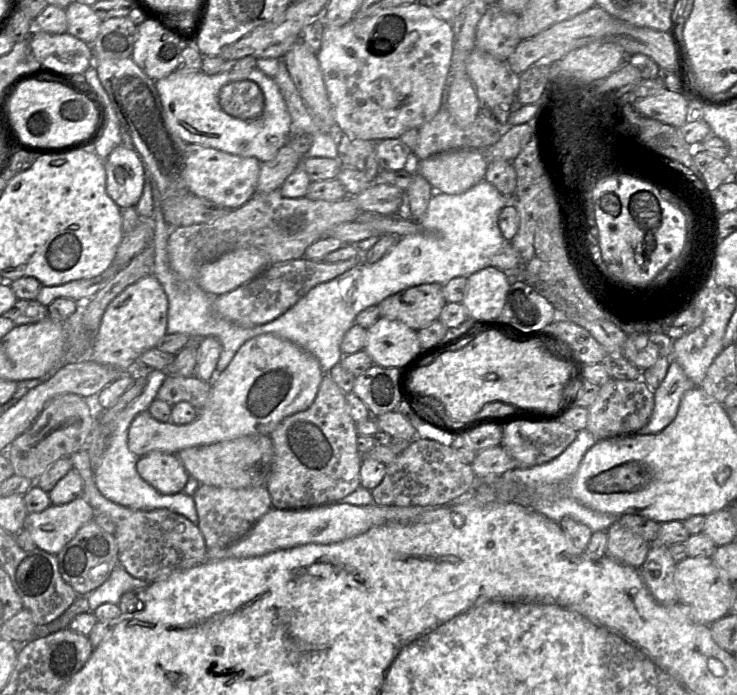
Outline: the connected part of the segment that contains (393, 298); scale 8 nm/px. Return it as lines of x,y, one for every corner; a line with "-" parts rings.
421,284
388,296
378,304
380,317
403,322
415,331
439,320
442,308
447,303
443,285

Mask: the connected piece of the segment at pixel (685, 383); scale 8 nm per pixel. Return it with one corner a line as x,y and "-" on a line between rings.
674,360
668,372
654,391
654,409
649,422
637,434
657,434
668,427
676,418
683,395
696,387
683,368

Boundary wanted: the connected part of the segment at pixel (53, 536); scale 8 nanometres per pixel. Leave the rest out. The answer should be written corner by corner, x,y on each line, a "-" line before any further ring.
80,496
66,504
51,504
42,512
28,513
24,528
29,531
37,548
57,555
61,549
75,537
83,525
94,520
95,515
96,511
88,500
84,496

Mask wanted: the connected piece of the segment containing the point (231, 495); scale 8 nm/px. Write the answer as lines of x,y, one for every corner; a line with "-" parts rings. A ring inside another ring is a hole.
200,484
193,495
198,528
207,548
227,547
243,538
254,524
272,508
266,485
253,488
221,488

